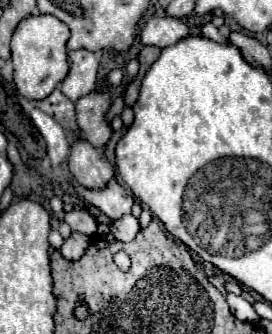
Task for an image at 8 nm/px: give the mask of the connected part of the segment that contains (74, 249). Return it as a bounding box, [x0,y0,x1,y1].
[58,233,90,261]

